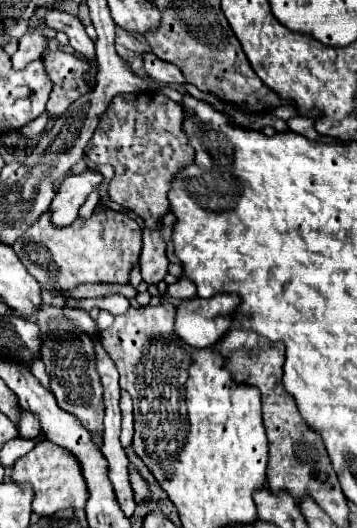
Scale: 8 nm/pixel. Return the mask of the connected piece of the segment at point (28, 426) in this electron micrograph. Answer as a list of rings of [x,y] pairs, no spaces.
[[[27,410],[21,412],[17,428],[19,428],[19,436],[39,436],[41,434],[39,418],[35,414],[29,414]]]

